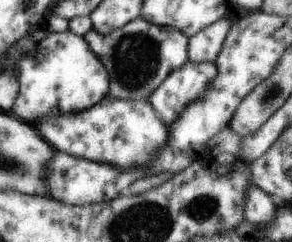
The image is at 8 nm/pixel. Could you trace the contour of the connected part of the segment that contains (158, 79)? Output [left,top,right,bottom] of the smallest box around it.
[83,16,189,101]

